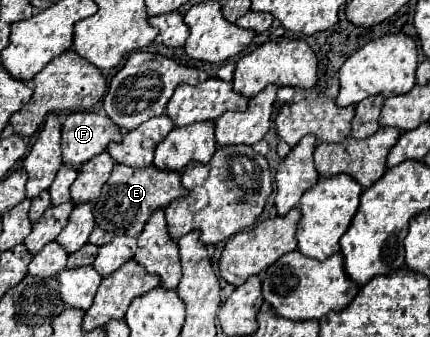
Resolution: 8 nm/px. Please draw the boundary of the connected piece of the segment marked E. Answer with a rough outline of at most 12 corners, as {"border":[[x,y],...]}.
{"border":[[115,164],[95,222],[139,236],[153,210],[185,196],[181,172]]}

